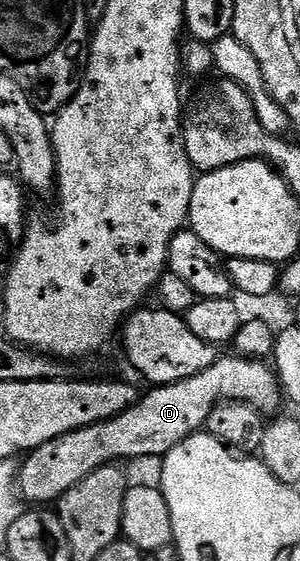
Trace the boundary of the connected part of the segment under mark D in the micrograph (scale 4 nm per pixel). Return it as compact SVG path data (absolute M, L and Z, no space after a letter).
M219 357L212 368L204 368L204 372L183 382L147 389L147 394L145 391L134 406L123 414L117 414L107 422L73 430L29 451L25 459L27 462L21 463L18 472L17 493L25 501L27 498L30 504L54 504L72 487L80 484L80 480L104 465L121 463L121 458L157 459L164 456L185 438L199 433L215 406L223 402L244 402L263 415L277 415L278 405L284 402L284 395L275 371L265 361L233 357Z

